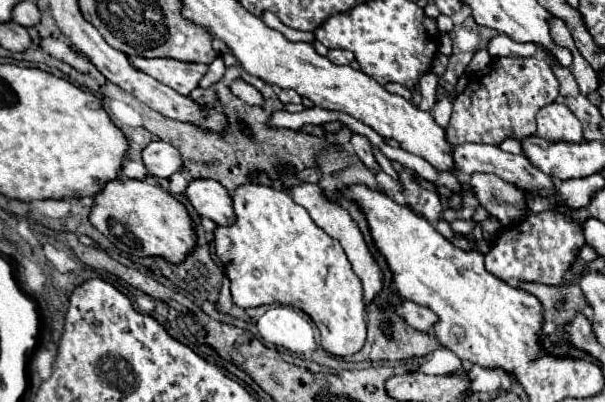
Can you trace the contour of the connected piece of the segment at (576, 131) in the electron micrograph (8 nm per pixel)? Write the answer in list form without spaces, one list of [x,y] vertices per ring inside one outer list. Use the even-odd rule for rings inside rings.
[[[550,103],[542,107],[536,115],[536,123],[538,123],[536,135],[548,141],[568,141],[568,143],[584,141],[582,123],[566,105]]]

